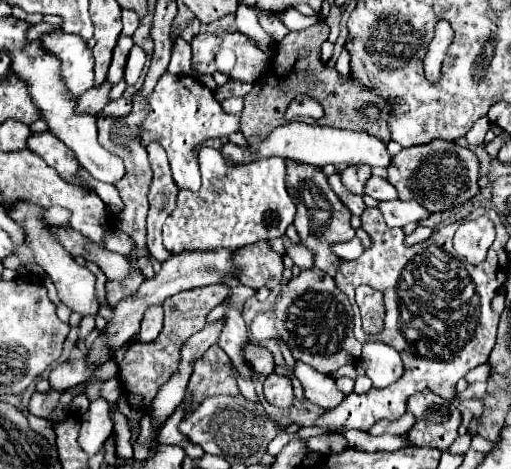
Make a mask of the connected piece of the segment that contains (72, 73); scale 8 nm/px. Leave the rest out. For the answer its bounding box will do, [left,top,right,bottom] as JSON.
[41,27,93,99]

